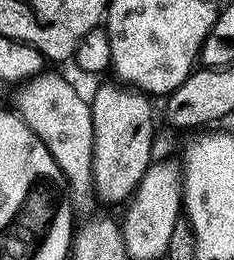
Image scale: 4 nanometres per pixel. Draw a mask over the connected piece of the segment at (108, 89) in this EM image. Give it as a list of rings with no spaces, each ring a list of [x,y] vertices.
[[[112,84],[113,86],[101,86],[94,92],[93,98],[91,94],[91,105],[93,107],[93,193],[96,201],[101,202],[121,202],[124,203],[126,199],[133,194],[137,189],[138,184],[143,180],[144,173],[151,163],[151,156],[149,153],[153,150],[153,106],[151,103],[150,95],[132,89],[124,84]]]

